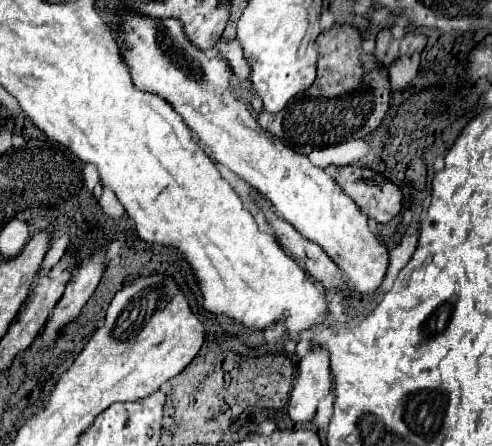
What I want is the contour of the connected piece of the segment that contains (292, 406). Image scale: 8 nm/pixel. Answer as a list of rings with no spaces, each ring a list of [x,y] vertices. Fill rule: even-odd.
[[[311,349],[299,361],[299,381],[293,385],[287,401],[287,415],[295,423],[307,423],[315,417],[319,401],[331,389],[329,361],[325,349]]]

